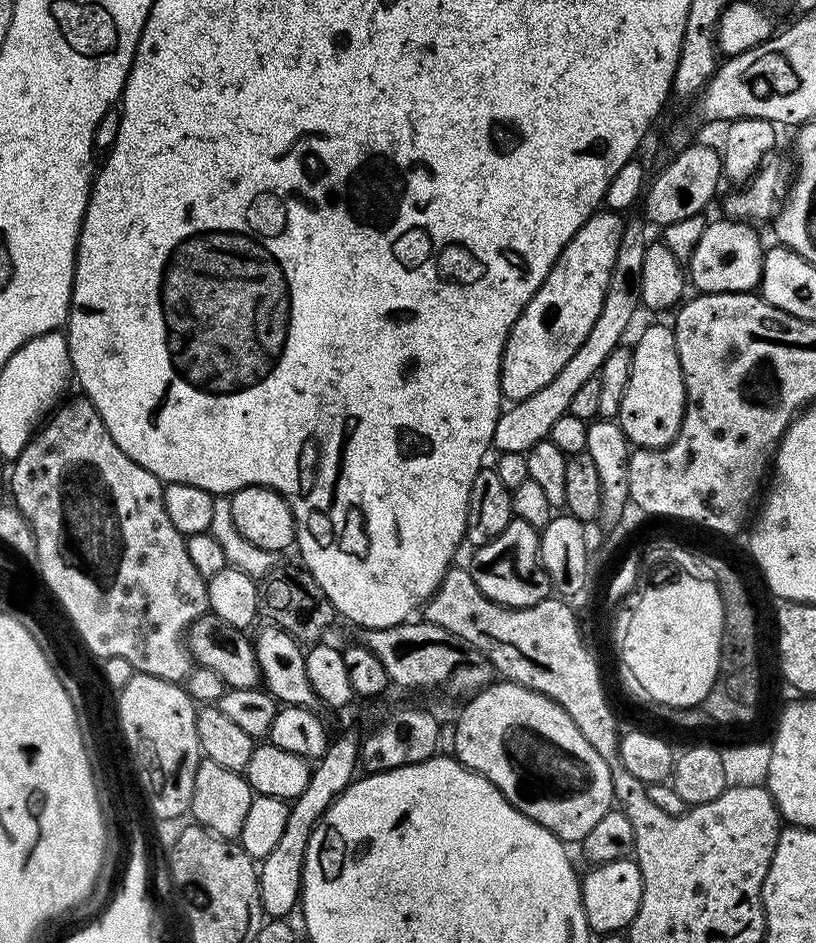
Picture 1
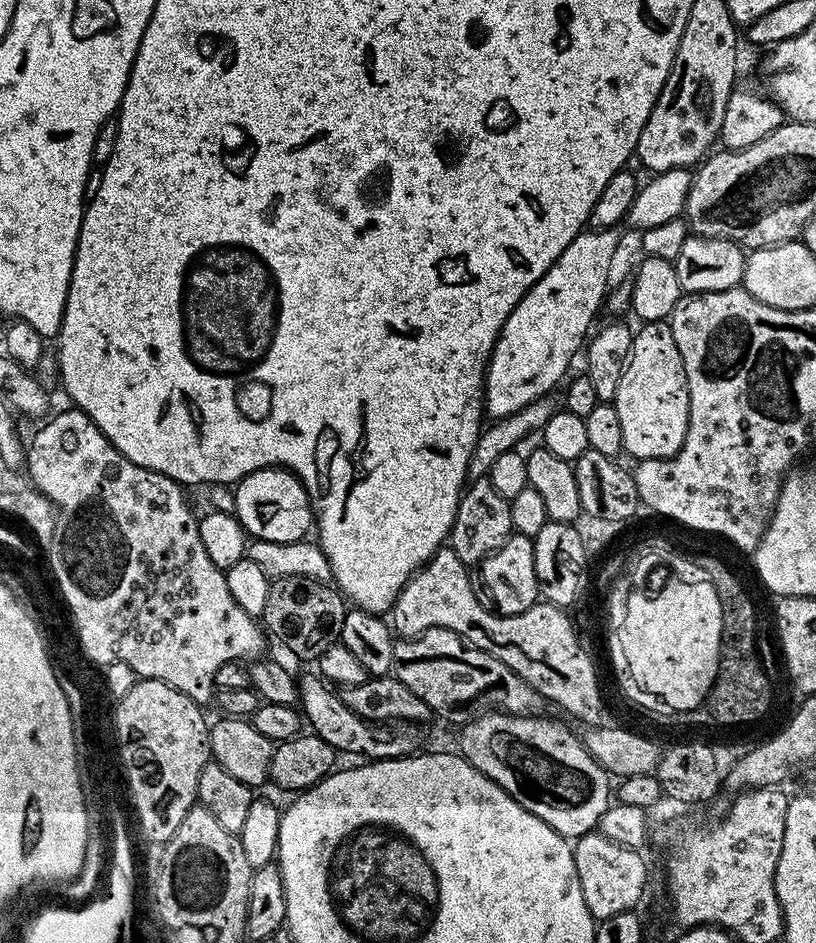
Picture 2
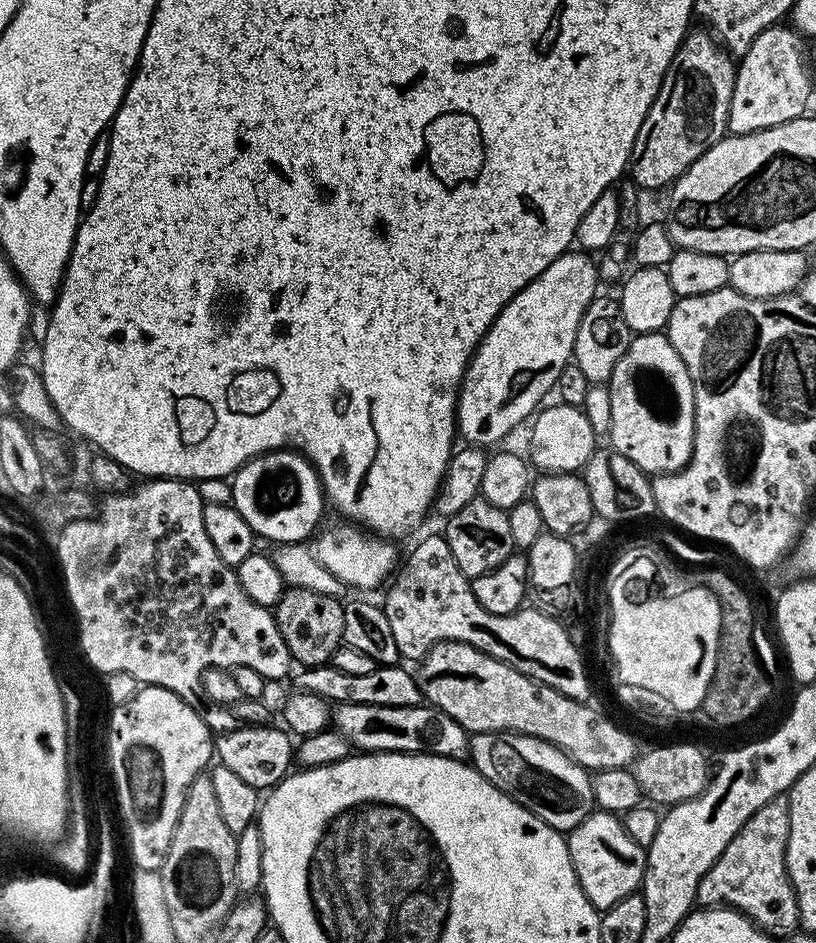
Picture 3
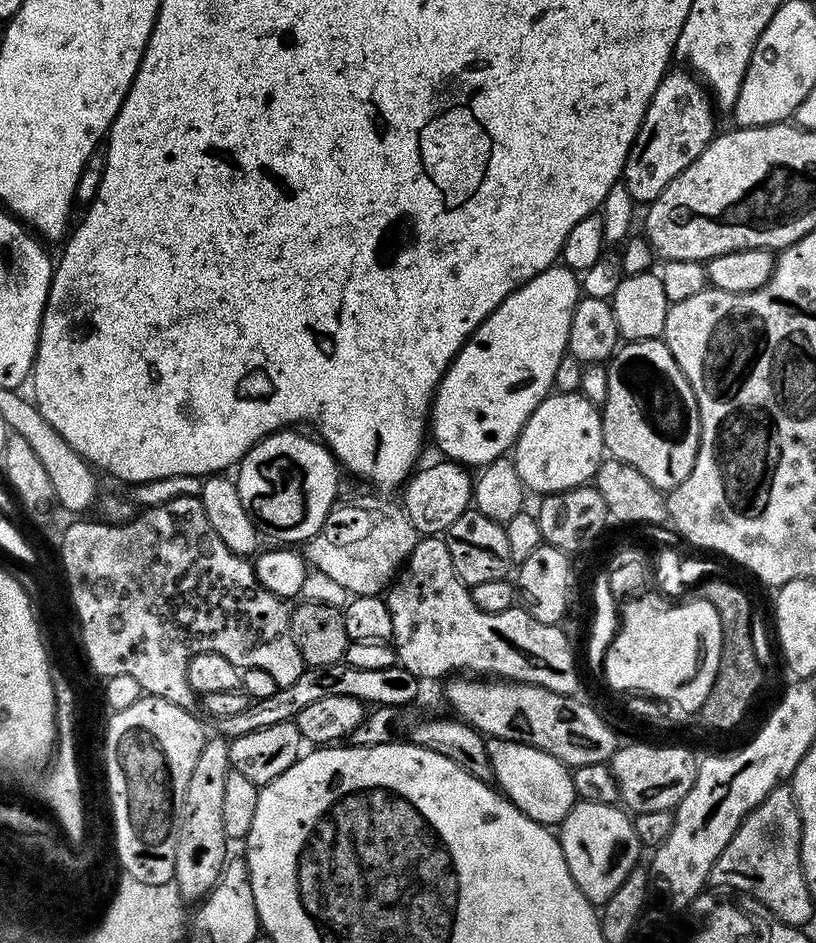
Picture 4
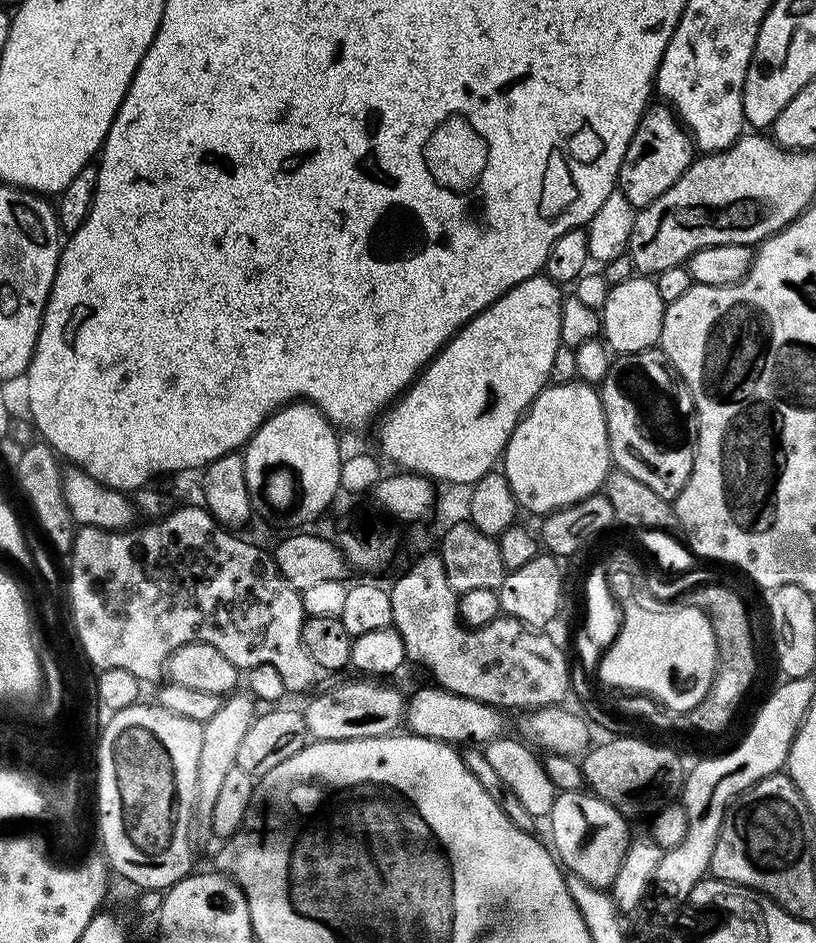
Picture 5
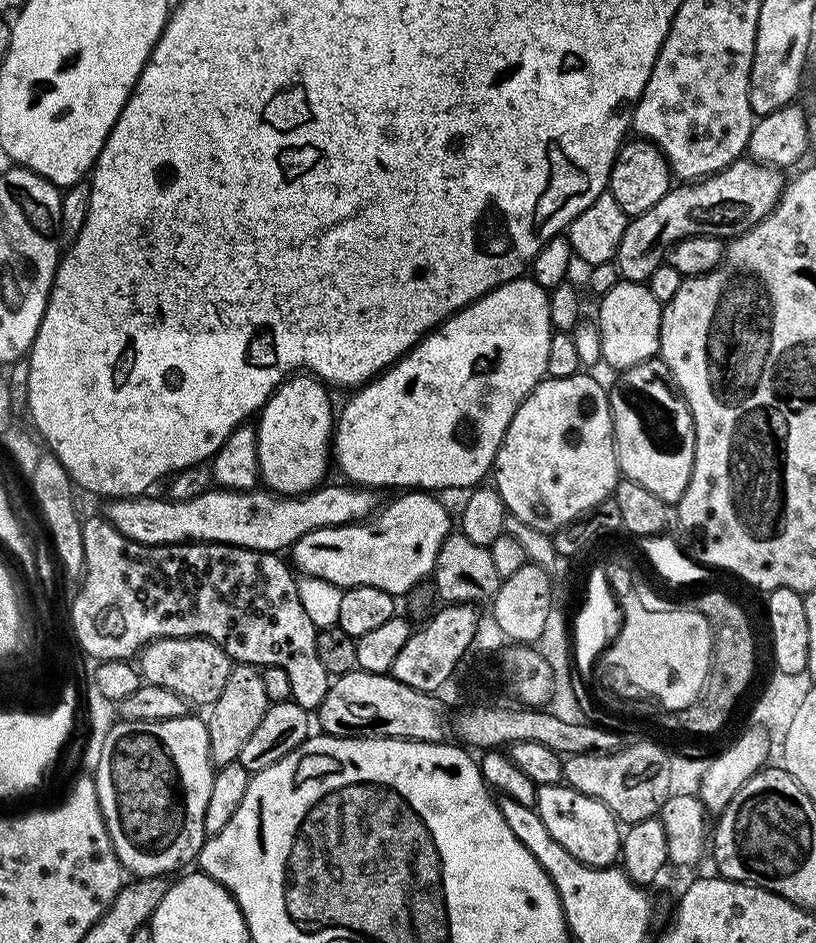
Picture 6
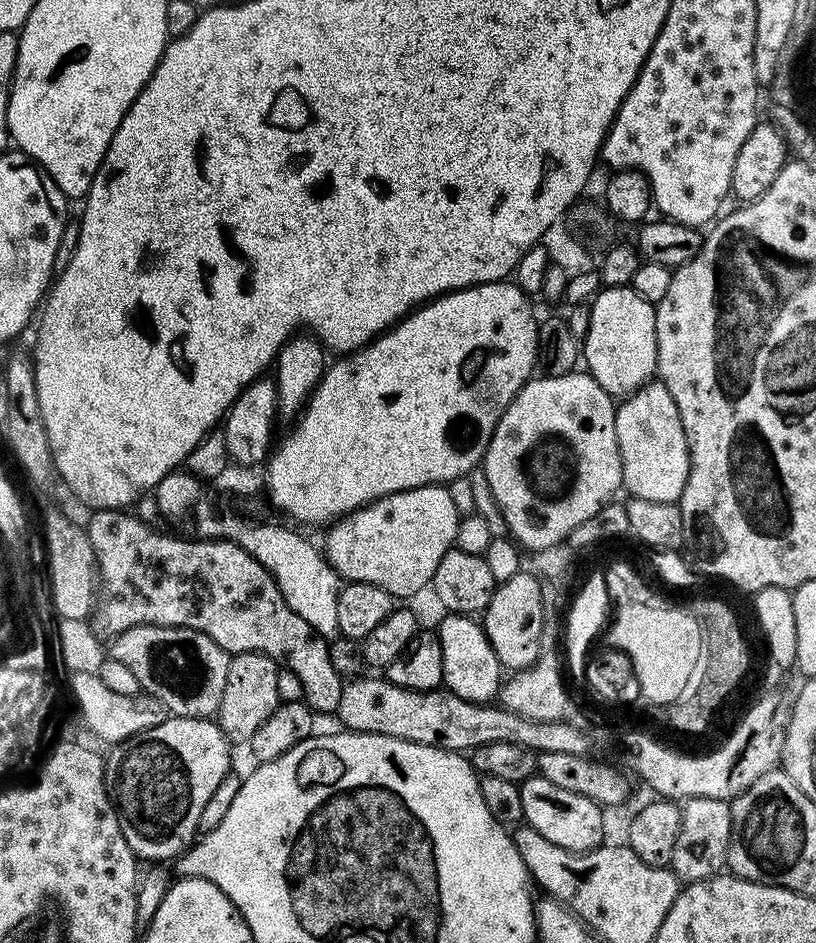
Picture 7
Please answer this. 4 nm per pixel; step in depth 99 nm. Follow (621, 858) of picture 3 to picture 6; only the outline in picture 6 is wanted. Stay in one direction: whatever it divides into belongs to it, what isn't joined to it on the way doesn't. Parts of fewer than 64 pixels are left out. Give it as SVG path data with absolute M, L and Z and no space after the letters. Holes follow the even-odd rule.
M561 782L554 786L539 786L536 789L537 814L546 822L546 830L578 862L592 868L607 868L617 863L620 854L621 821L601 800L590 798Z

